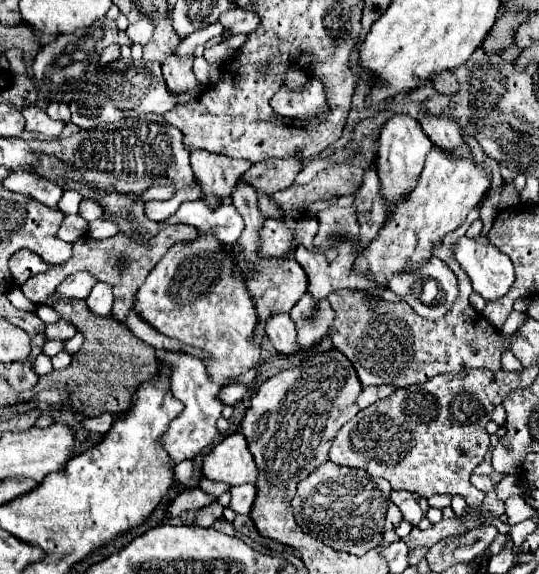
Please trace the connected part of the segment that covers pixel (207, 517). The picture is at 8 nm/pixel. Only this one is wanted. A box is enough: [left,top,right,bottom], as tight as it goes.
[192,503,224,527]

